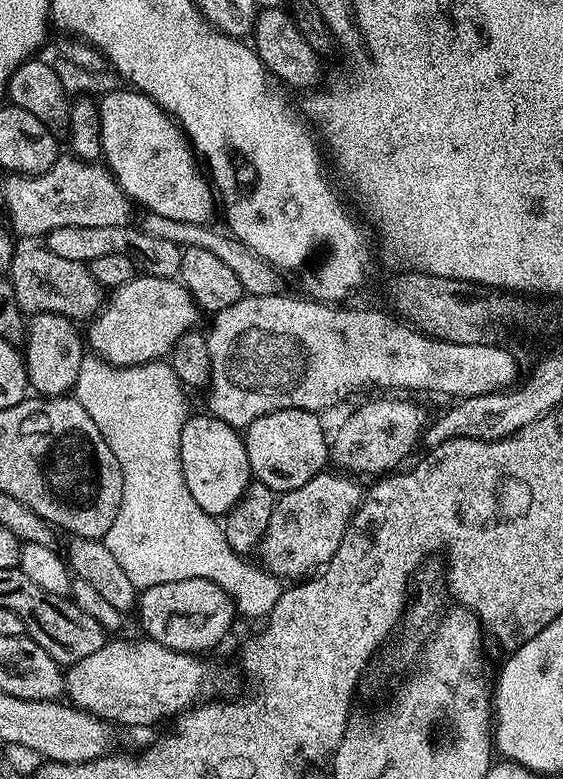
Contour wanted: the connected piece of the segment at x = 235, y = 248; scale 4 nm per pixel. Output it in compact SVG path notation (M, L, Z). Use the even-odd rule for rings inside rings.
M153 212L141 215L141 217L140 222L138 222L138 228L141 232L145 232L146 235L165 240L166 242L174 242L180 245L181 249L197 248L198 250L210 250L210 254L222 258L222 262L226 262L226 266L230 266L230 270L236 275L238 282L242 282L247 295L274 296L281 291L279 280L281 277L277 275L272 265L261 260L259 256L255 256L251 250L245 248L243 244L237 242L231 235L225 234L223 231L221 231L222 233L215 232L212 226L208 224L178 222L174 218L162 218L162 214L154 214Z

